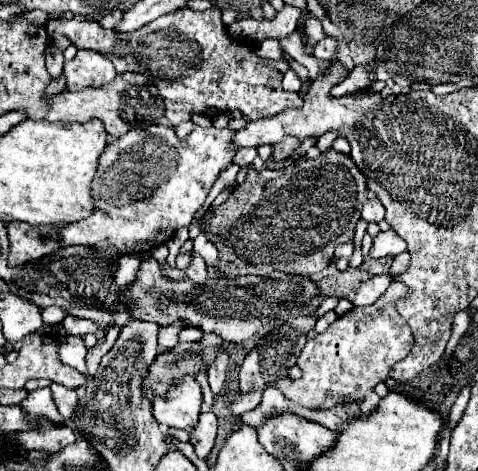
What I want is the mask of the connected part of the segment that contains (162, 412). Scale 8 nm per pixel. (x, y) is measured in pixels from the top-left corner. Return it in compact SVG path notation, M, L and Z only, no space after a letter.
M192 376L176 380L166 396L156 396L152 400L152 416L162 426L174 426L190 430L198 422L202 404L202 390Z

